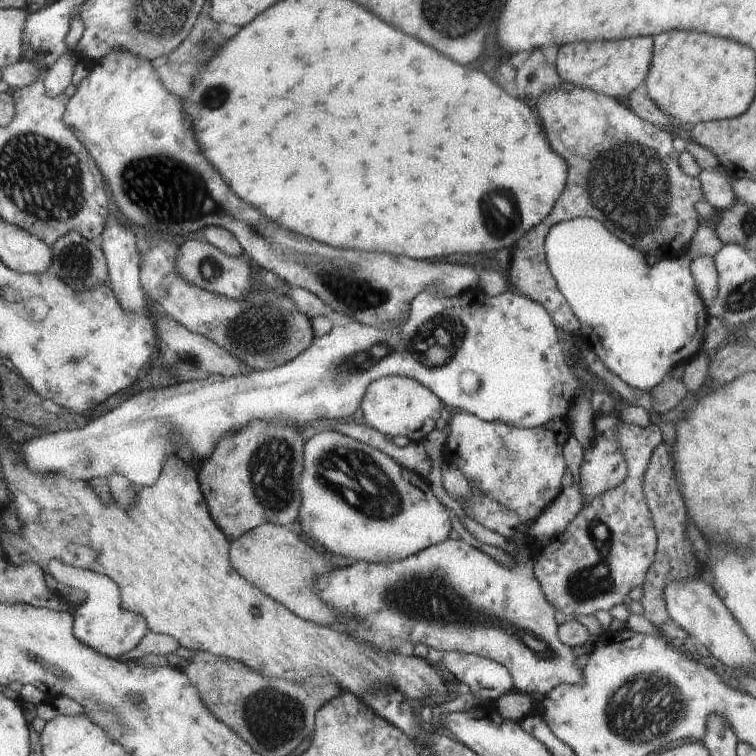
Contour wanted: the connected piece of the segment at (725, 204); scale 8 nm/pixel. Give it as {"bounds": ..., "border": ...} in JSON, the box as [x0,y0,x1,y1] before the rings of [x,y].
{"bounds":[697,166,738,210],"border":[[[719,166],[718,171],[702,171],[697,177],[702,185],[705,200],[717,210],[728,209],[738,200],[729,183],[732,176],[728,175],[722,166]]]}

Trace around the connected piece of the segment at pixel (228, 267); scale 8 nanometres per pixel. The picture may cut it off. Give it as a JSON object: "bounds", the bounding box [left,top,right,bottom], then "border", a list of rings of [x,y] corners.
{"bounds":[175,238,252,299],"border":[[[192,238],[179,246],[175,258],[175,270],[186,282],[216,294],[220,293],[231,299],[241,299],[249,293],[252,286],[250,283],[250,263],[245,255],[229,257],[201,238]]]}

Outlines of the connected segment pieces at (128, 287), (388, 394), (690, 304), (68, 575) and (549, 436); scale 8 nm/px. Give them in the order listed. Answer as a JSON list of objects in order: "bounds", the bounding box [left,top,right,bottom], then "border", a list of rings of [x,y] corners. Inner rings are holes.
[{"bounds":[101,216,147,313],"border":[[[110,216],[105,222],[105,229],[101,235],[101,249],[104,251],[109,272],[108,285],[115,294],[116,300],[123,307],[123,310],[128,313],[143,311],[147,297],[139,279],[142,258],[136,247],[137,234],[134,234],[130,228],[126,230],[116,218]]]},{"bounds":[361,375,443,443],"border":[[[390,375],[372,381],[361,400],[363,419],[384,436],[407,436],[410,441],[422,443],[436,428],[443,402],[415,378]]]},{"bounds":[545,217,708,392],"border":[[[590,217],[552,226],[545,240],[545,253],[557,289],[581,322],[579,332],[582,332],[584,346],[598,354],[606,368],[630,388],[646,392],[659,389],[672,368],[689,361],[702,348],[708,313],[697,293],[686,253],[650,265],[639,250],[616,238],[600,221]]]},{"bounds":[47,559,149,659],"border":[[[52,559],[47,570],[60,584],[86,592],[87,599],[73,613],[73,633],[79,641],[97,650],[101,655],[116,659],[134,650],[146,636],[149,631],[146,619],[141,614],[124,610],[119,588],[106,575],[87,571],[85,568],[74,568],[58,559]]]},{"bounds":[444,412,566,528],"border":[[[466,412],[452,415],[445,429],[444,460],[456,465],[469,480],[474,491],[494,499],[500,506],[514,511],[525,528],[543,513],[543,508],[551,505],[561,493],[562,476],[566,474],[562,446],[558,443],[558,434],[552,430],[554,422],[548,421],[539,427],[518,428],[500,421],[481,421],[480,418]]]}]

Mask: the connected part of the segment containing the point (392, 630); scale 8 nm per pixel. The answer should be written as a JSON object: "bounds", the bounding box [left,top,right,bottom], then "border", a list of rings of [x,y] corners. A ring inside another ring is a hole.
{"bounds":[313,536,583,696],"border":[[[516,536],[512,542],[519,548],[515,570],[501,566],[496,559],[462,539],[448,538],[401,561],[380,564],[354,561],[348,566],[335,567],[320,575],[313,582],[313,588],[320,600],[343,619],[343,624],[332,628],[379,651],[391,653],[400,644],[410,642],[414,646],[422,643],[437,651],[460,651],[489,658],[508,670],[514,690],[529,696],[534,693],[545,696],[558,685],[582,684],[583,672],[578,668],[576,656],[558,638],[559,625],[554,619],[557,610],[548,602],[533,574],[534,550],[522,536]]]}

